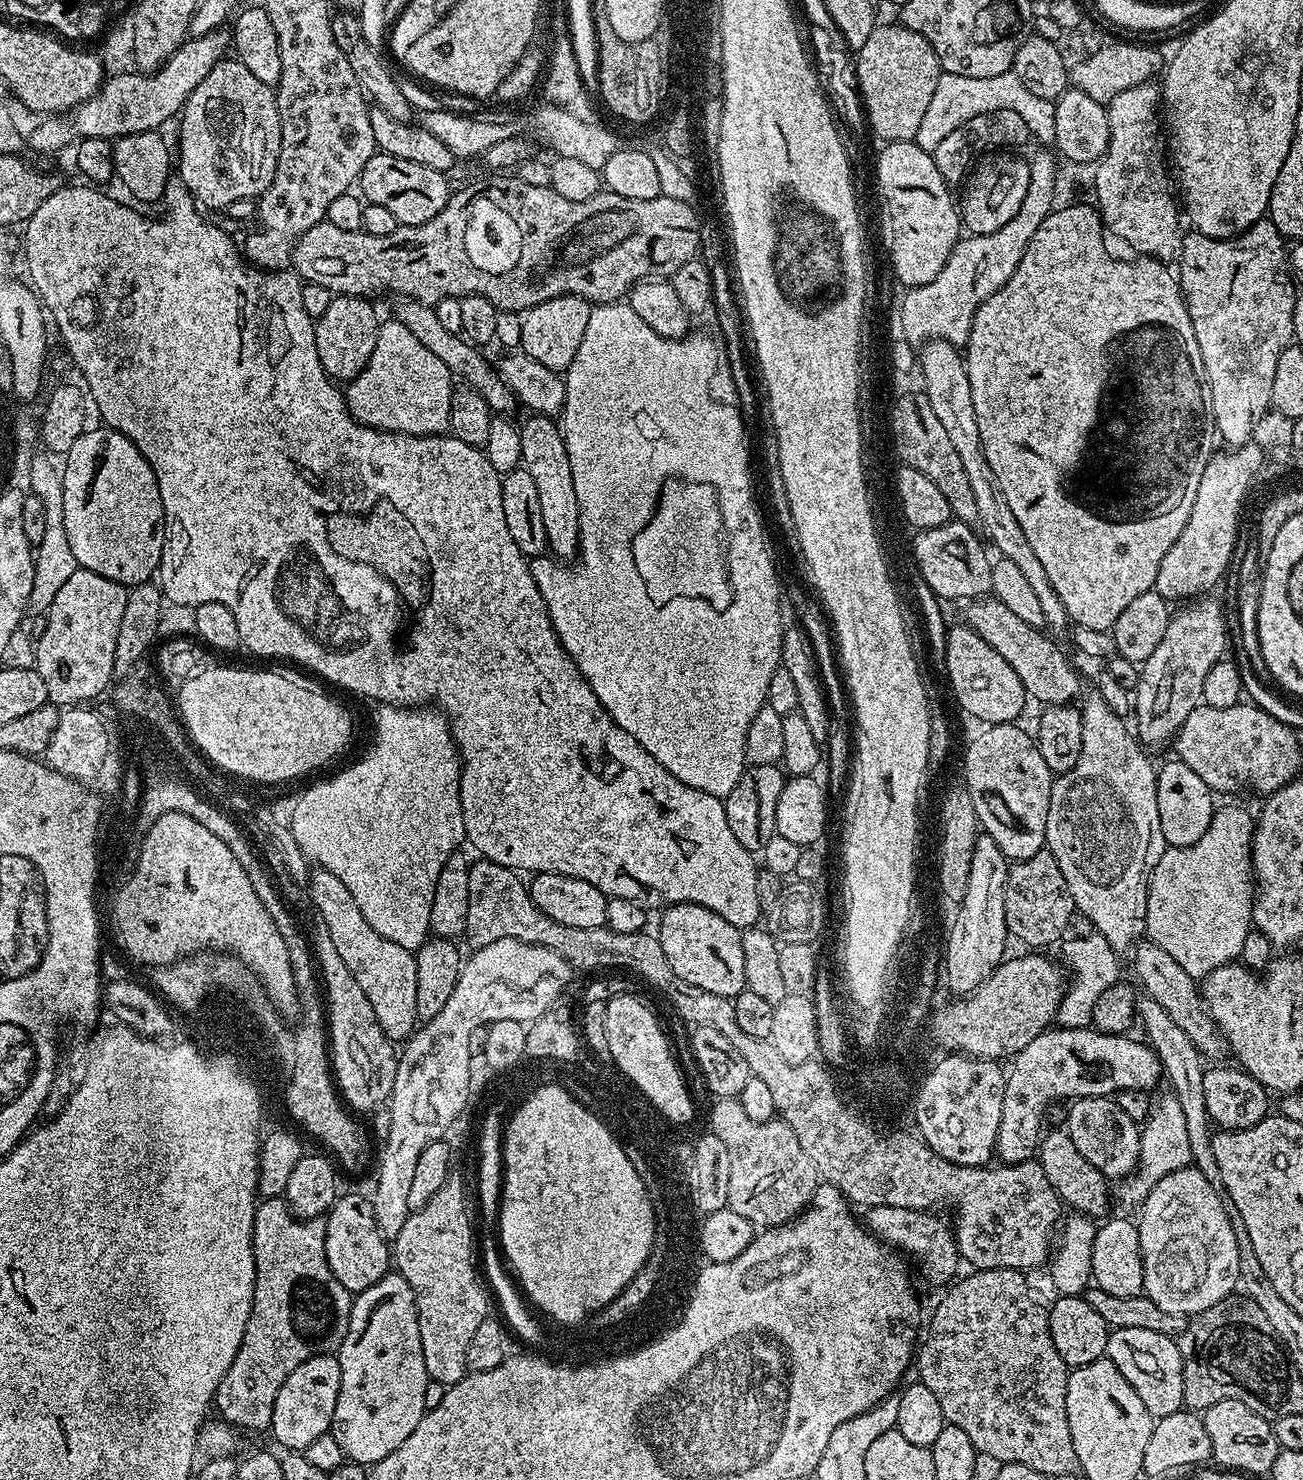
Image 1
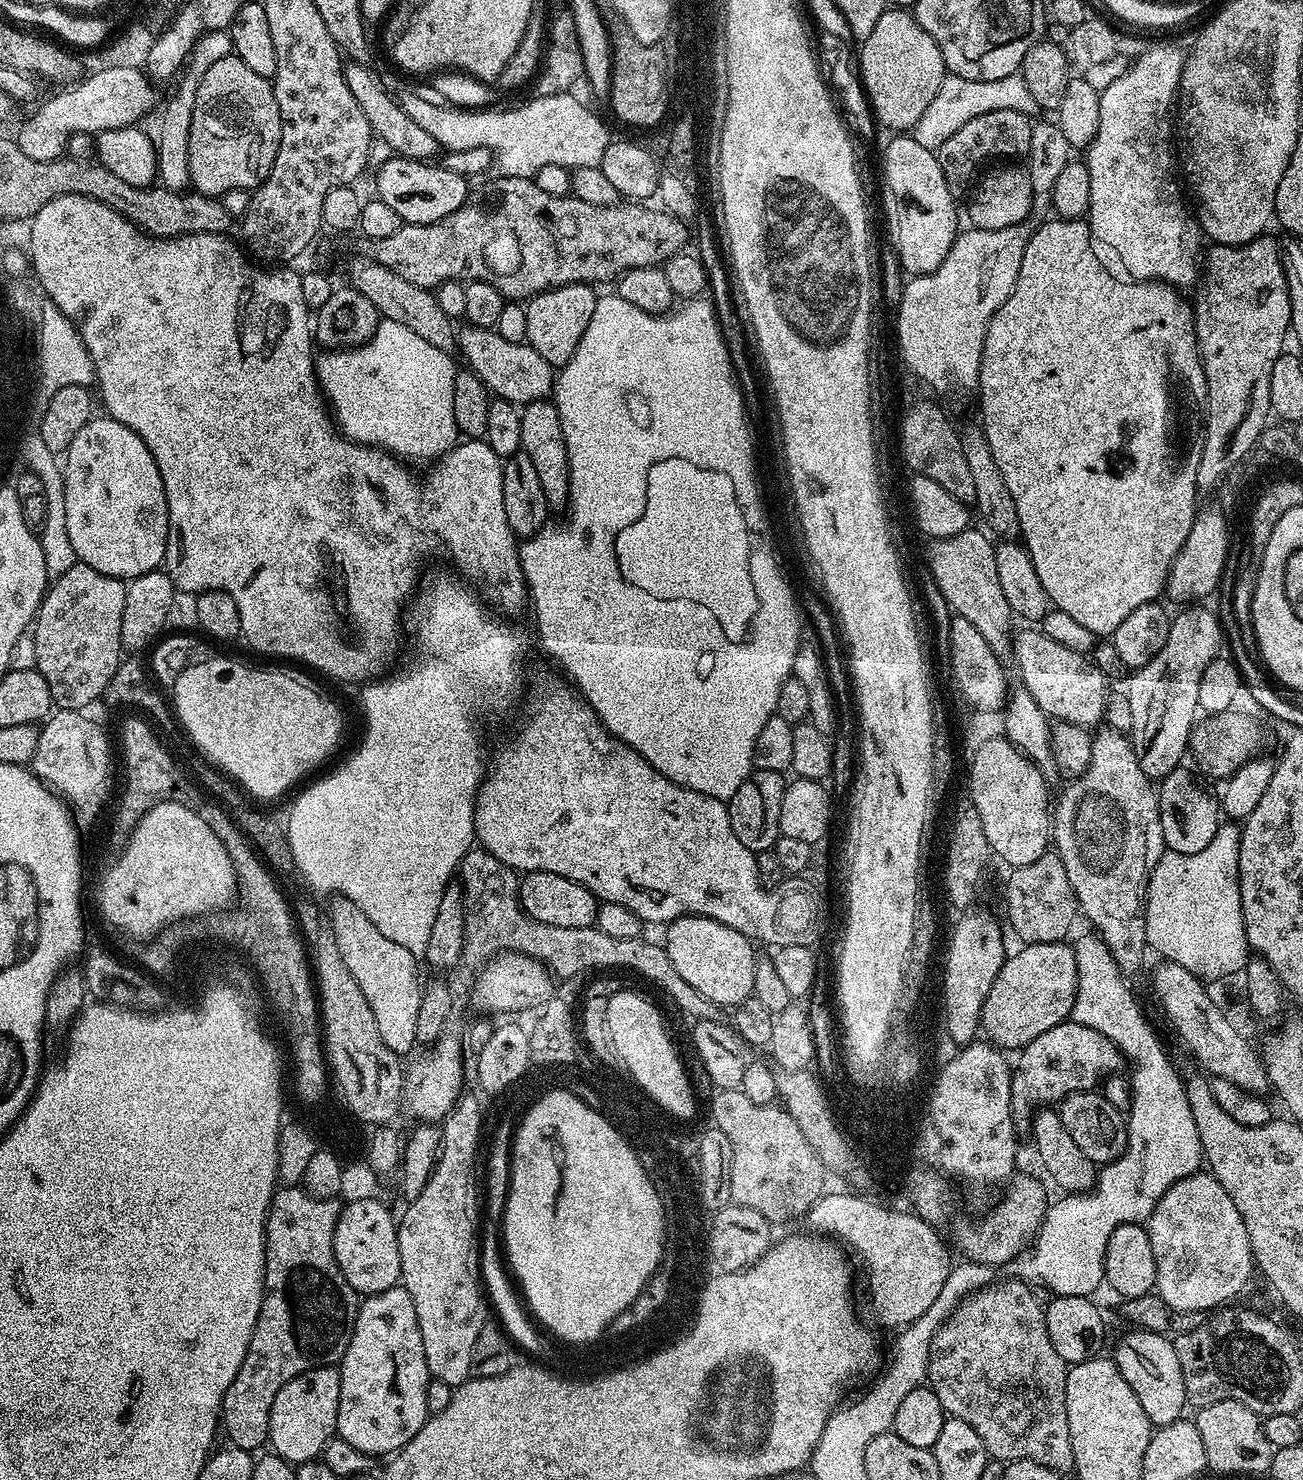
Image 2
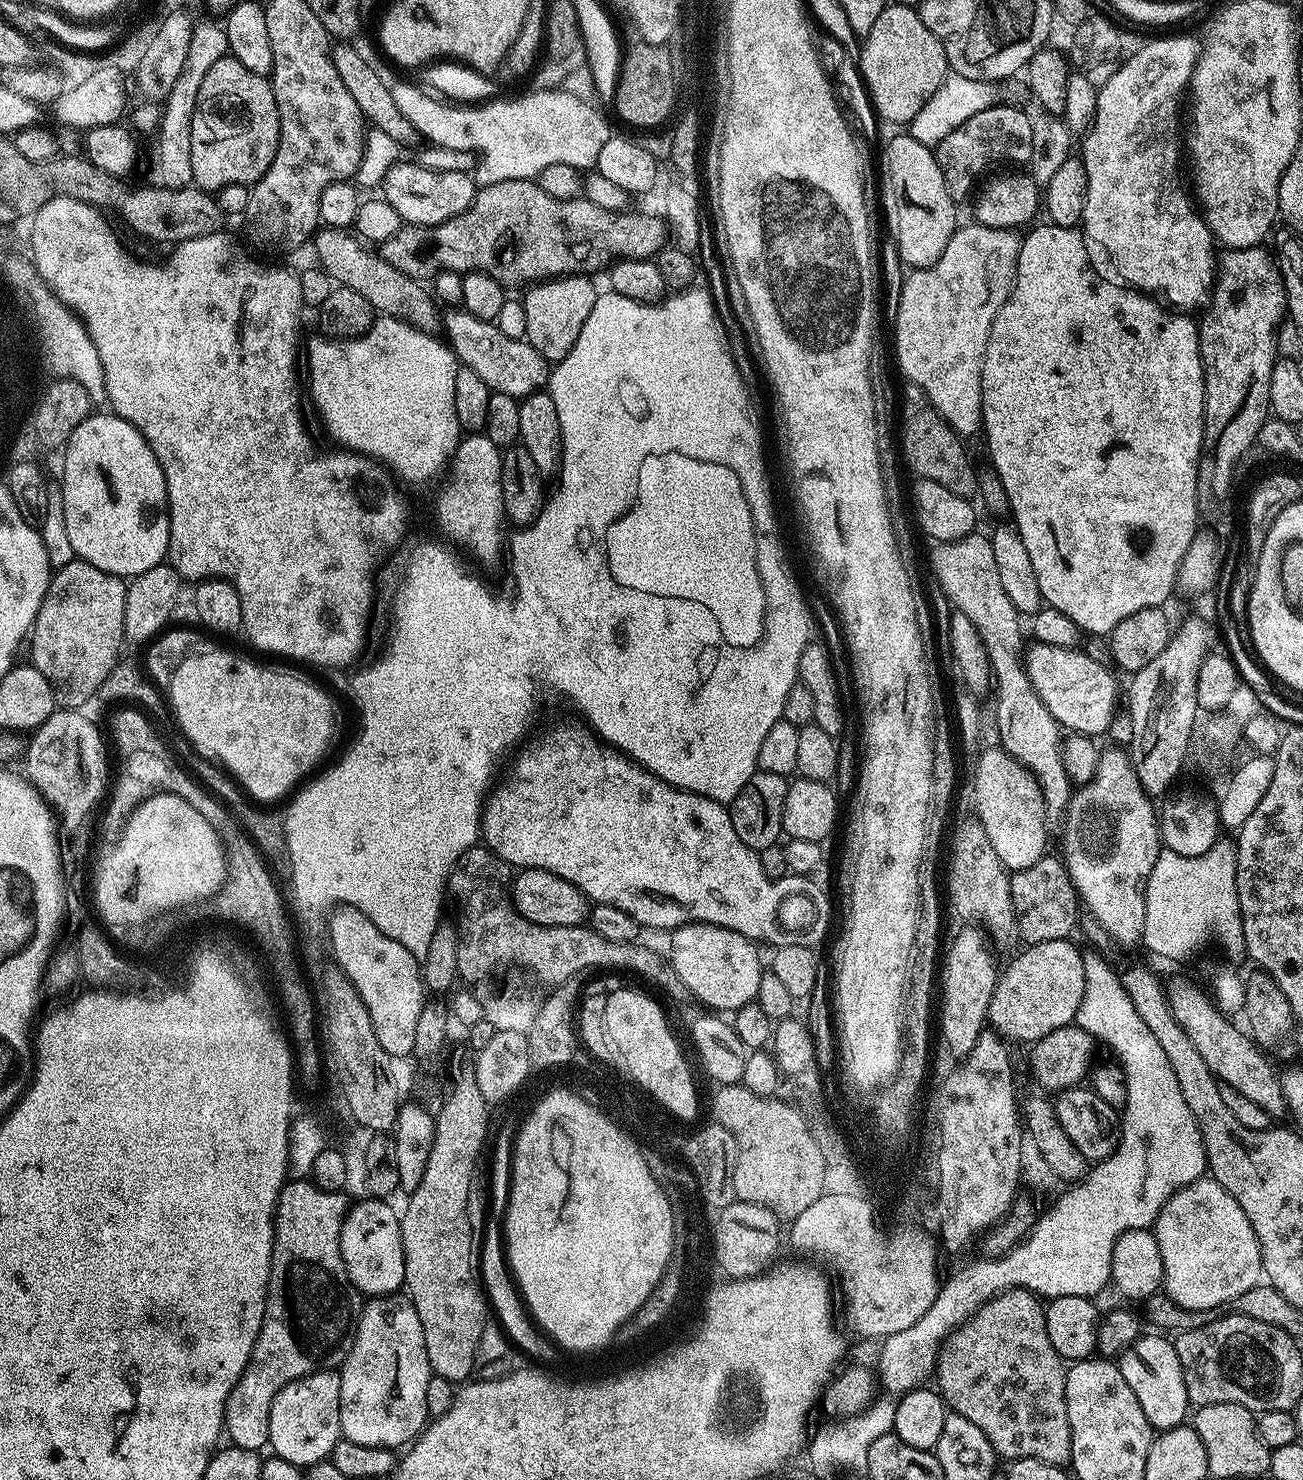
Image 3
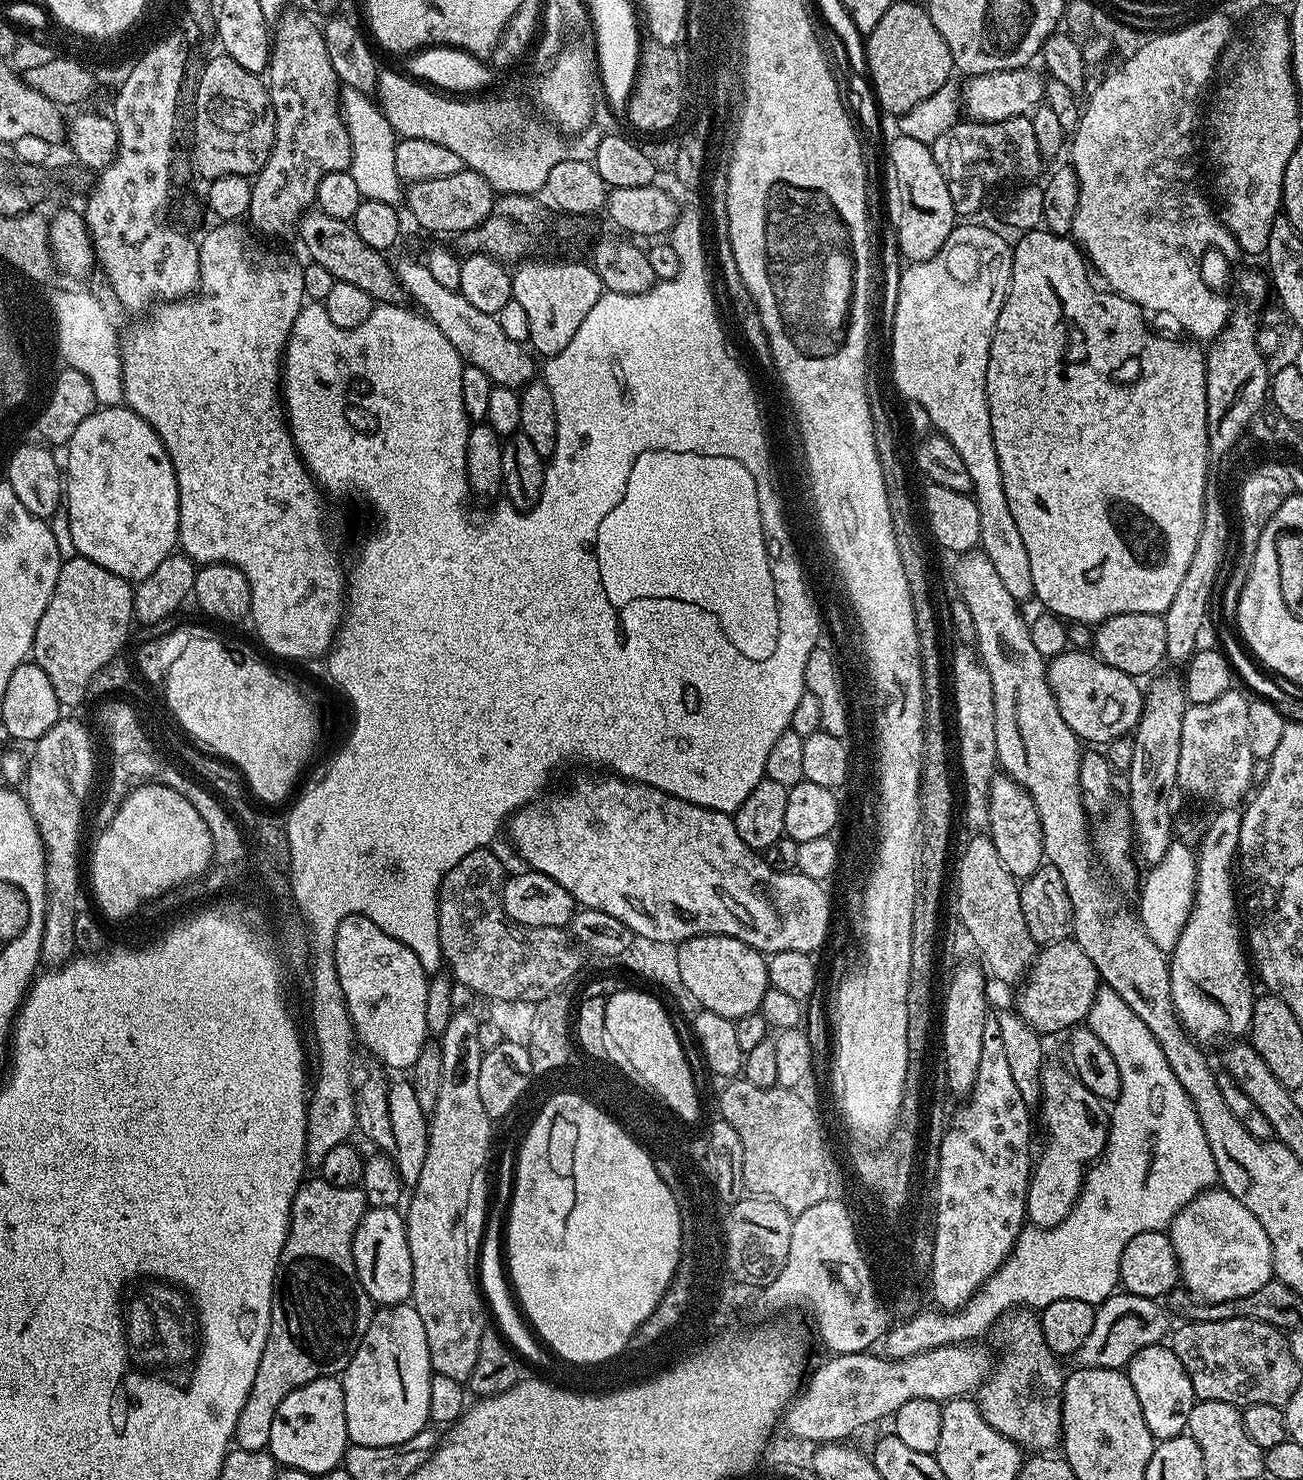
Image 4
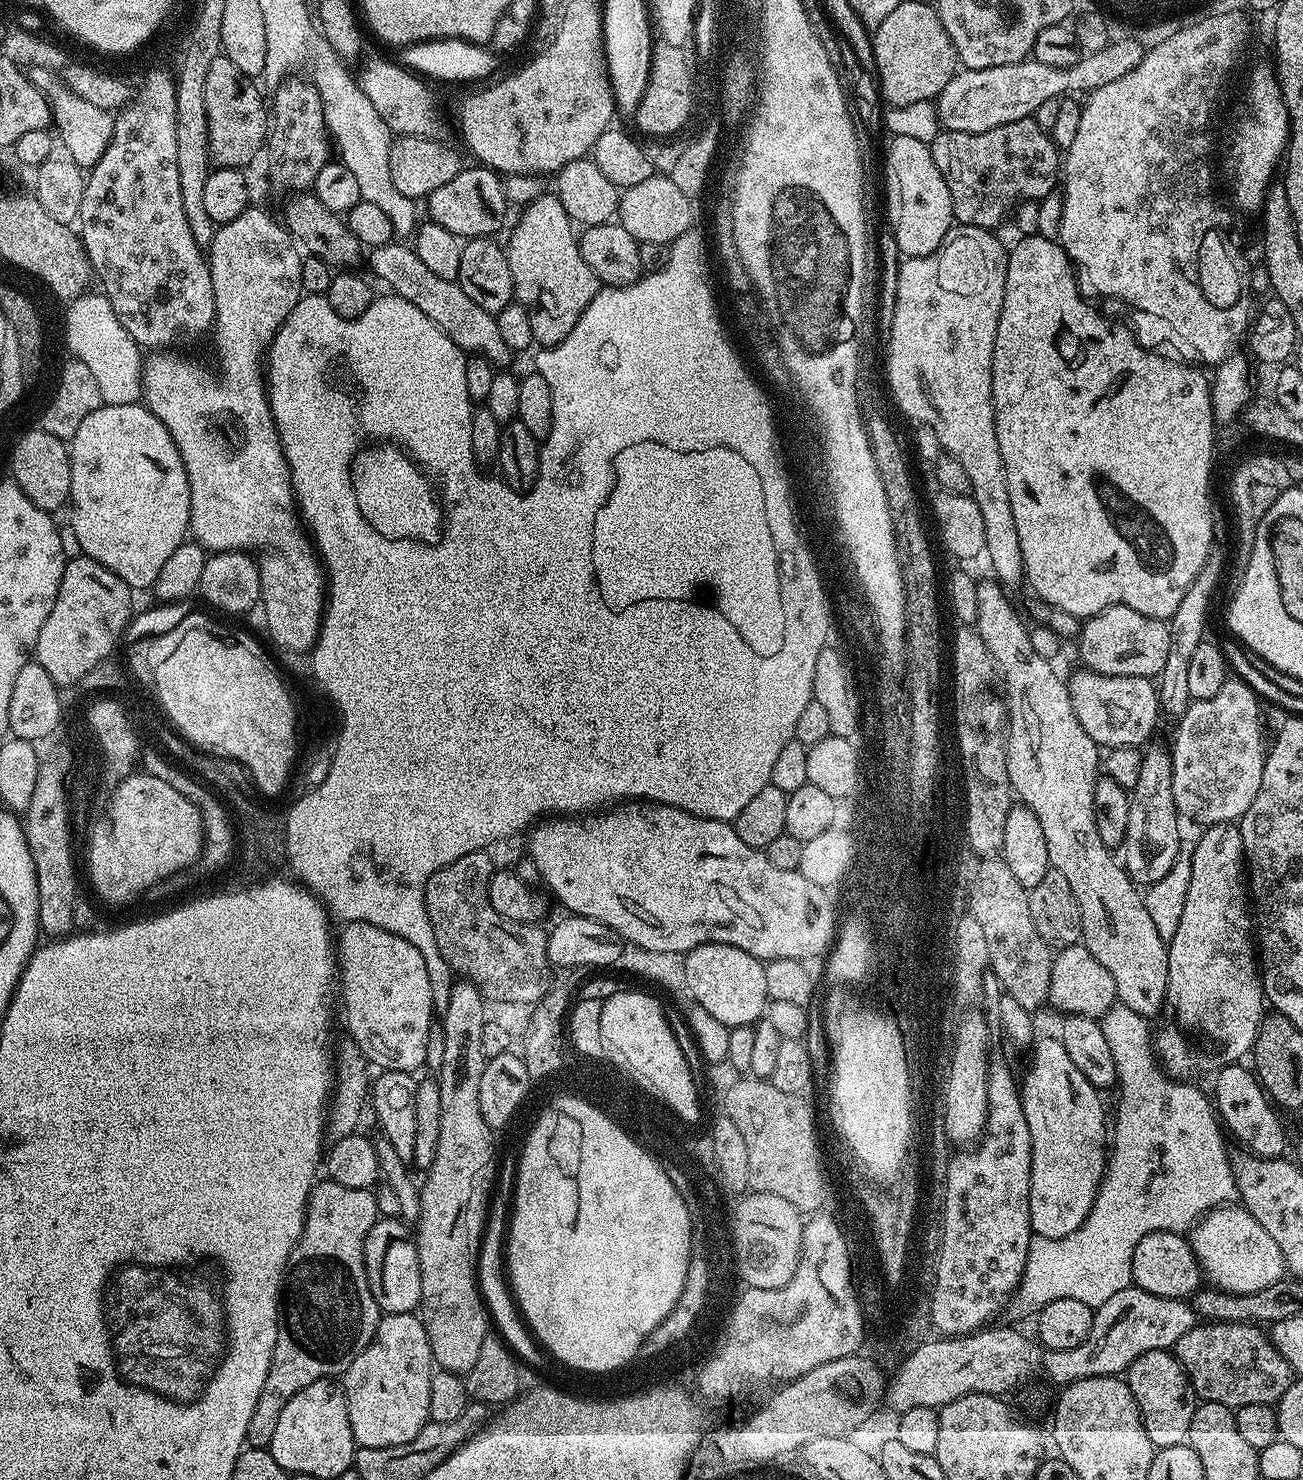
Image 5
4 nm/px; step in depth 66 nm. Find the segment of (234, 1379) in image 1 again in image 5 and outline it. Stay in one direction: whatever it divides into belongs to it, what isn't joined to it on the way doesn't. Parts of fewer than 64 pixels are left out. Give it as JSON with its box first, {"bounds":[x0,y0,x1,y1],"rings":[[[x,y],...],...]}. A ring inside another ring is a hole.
{"bounds":[247,1178,382,1448],"rings":[[[327,1178],[313,1184],[304,1229],[284,1273],[280,1329],[266,1386],[250,1417],[247,1443],[251,1447],[268,1448],[282,1406],[310,1382],[347,1372],[374,1338],[382,1313],[368,1285],[364,1244],[377,1219],[377,1193],[372,1188],[342,1186]]]}

